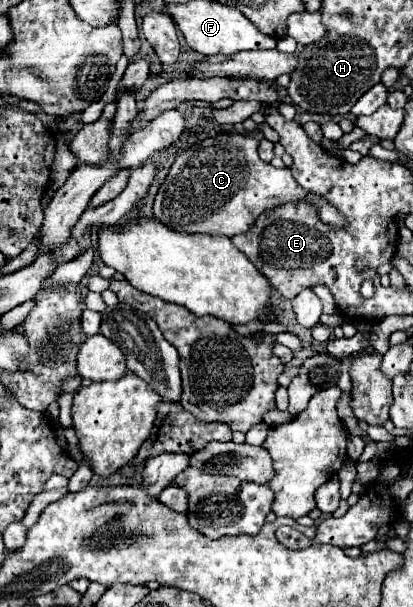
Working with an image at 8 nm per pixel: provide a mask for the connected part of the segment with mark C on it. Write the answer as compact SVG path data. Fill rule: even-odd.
M217 134L215 138L193 144L191 148L193 150L183 150L175 158L165 182L159 186L155 196L157 202L153 202L155 218L173 230L189 234L221 234L233 238L235 234L247 232L265 210L271 210L289 200L305 198L305 190L295 182L289 168L275 168L257 156L257 140L251 136Z

